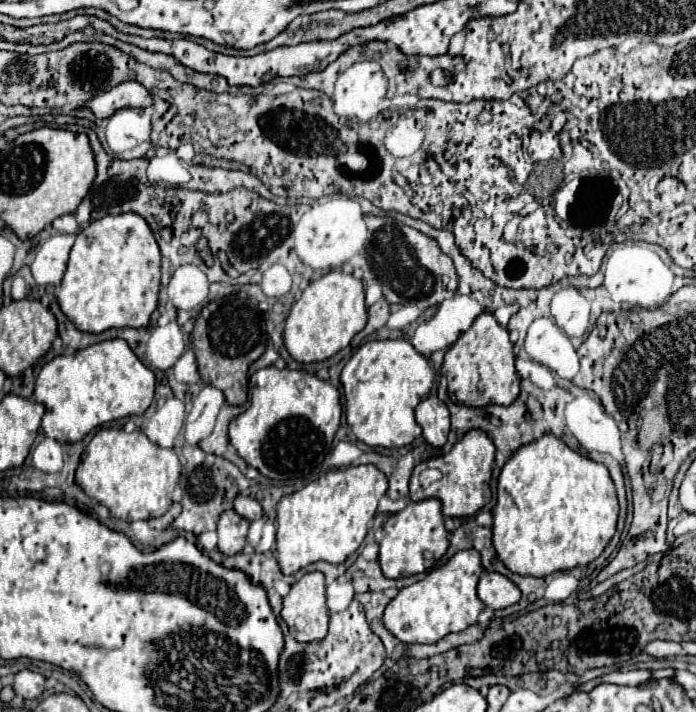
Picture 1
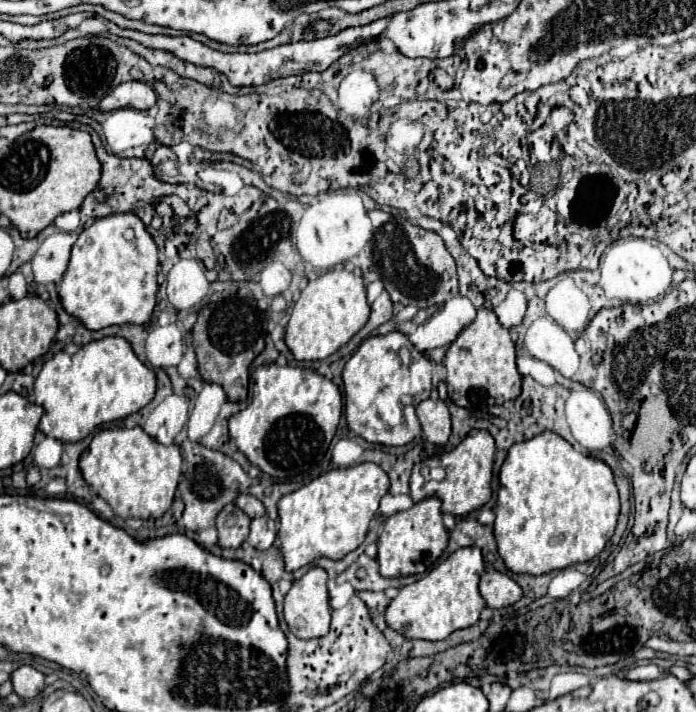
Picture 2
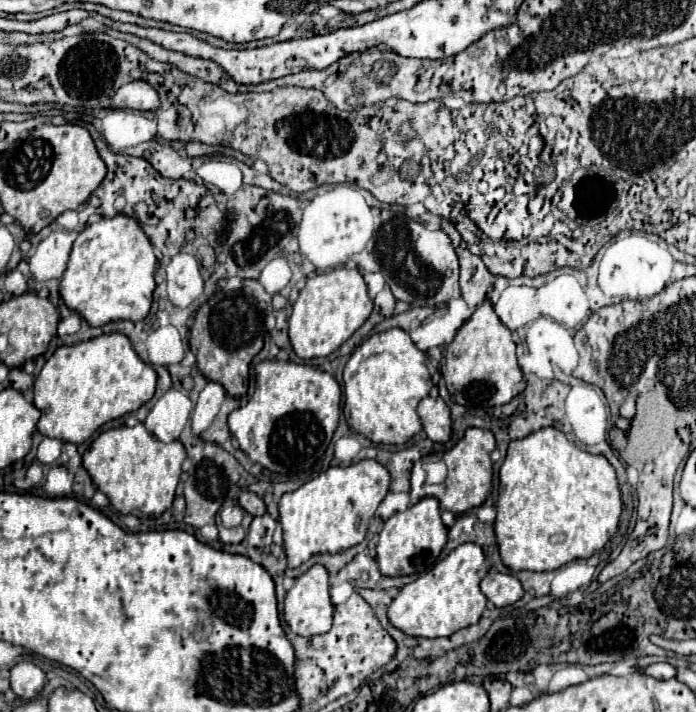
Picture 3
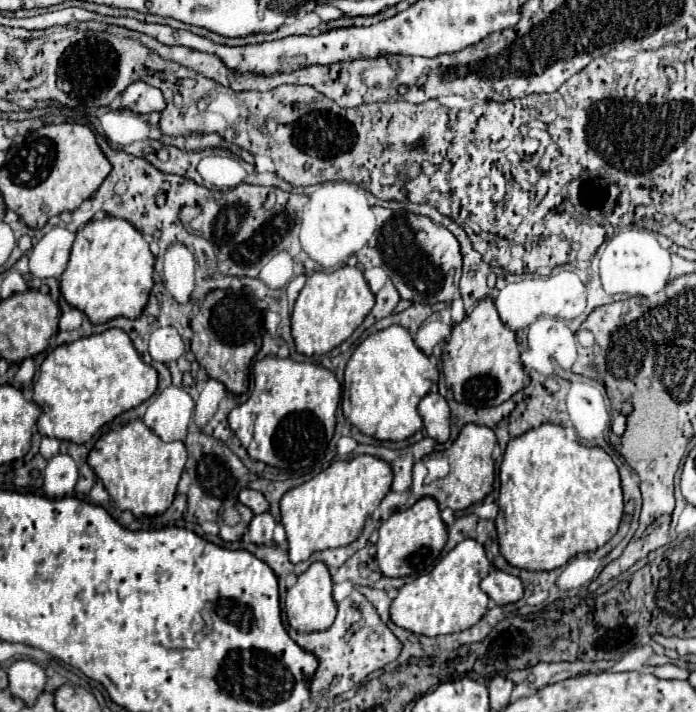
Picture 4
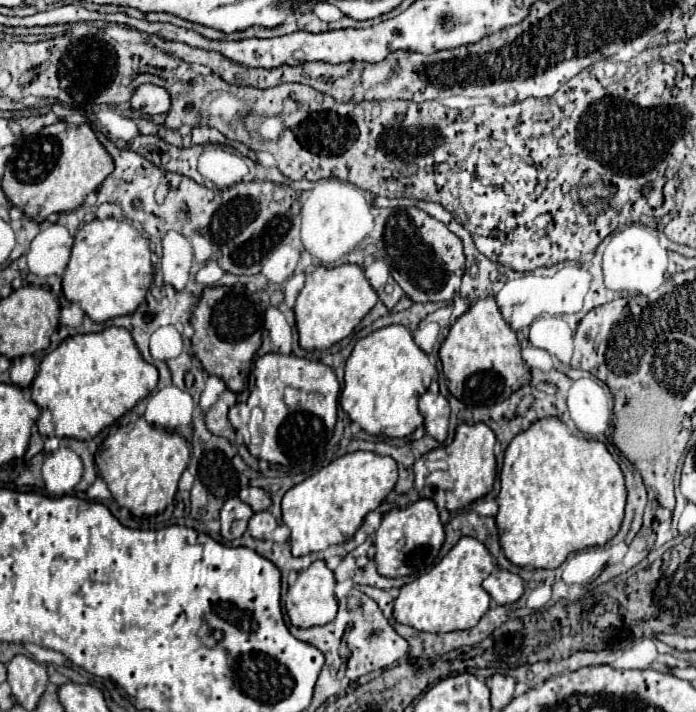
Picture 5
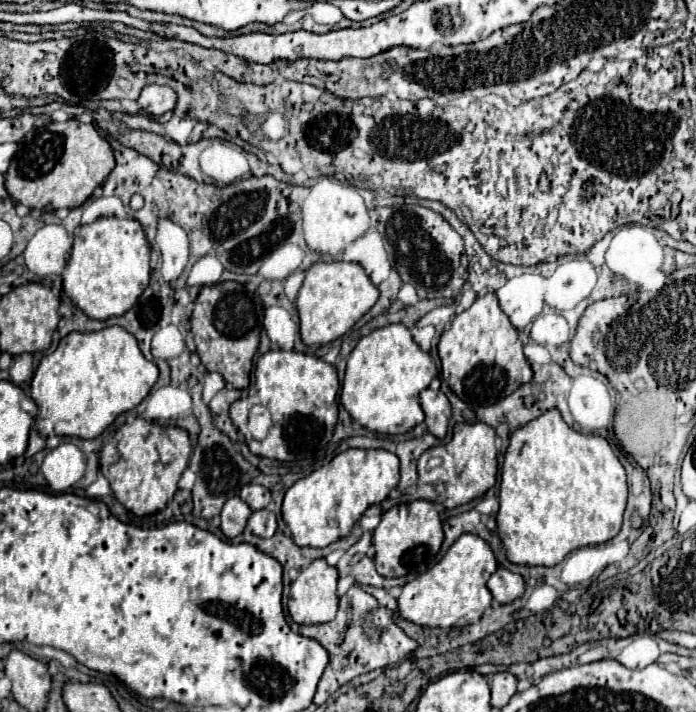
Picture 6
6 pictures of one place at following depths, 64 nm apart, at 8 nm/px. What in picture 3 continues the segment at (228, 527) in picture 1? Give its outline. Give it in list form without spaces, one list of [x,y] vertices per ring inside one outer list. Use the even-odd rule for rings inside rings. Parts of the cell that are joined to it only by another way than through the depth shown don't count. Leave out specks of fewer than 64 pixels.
[[[244,512],[242,522],[234,528],[226,528],[224,524],[220,524],[220,520],[216,520],[216,526],[218,526],[218,532],[220,532],[220,542],[222,544],[240,544],[244,540],[244,536],[248,534],[250,522],[252,522],[252,516],[248,512]]]

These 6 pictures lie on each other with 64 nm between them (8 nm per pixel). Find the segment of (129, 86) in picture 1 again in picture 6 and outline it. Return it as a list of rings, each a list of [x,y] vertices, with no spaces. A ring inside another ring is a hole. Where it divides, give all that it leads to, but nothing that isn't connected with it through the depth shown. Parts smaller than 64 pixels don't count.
[[[144,86],[138,96],[138,106],[150,116],[160,116],[176,106],[176,92],[170,86]]]

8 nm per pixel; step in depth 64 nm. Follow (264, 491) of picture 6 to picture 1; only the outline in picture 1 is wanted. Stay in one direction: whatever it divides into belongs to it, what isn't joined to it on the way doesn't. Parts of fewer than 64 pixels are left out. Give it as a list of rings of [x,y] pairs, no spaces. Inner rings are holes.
[[[236,496],[236,500],[234,500],[234,510],[240,514],[240,516],[244,516],[246,520],[258,520],[260,516],[264,516],[264,512],[262,512],[262,506],[258,504],[258,500],[254,500],[254,498],[250,498],[250,496]]]

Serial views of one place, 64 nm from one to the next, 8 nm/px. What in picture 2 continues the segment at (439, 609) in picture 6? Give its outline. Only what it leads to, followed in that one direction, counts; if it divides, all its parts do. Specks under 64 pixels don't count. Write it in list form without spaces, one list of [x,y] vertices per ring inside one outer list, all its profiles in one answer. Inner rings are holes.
[[[468,546],[456,550],[422,580],[400,590],[400,594],[386,608],[386,624],[404,638],[430,642],[444,640],[448,634],[476,624],[482,608],[486,606],[484,598],[478,592],[478,580],[482,572],[484,560],[480,548]]]

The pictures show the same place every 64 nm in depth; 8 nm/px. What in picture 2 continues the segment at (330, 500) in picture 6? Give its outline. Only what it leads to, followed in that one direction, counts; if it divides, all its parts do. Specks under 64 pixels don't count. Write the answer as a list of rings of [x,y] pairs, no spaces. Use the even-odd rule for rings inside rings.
[[[364,462],[350,468],[330,470],[318,476],[316,480],[312,480],[310,484],[302,486],[300,490],[282,496],[282,500],[278,502],[278,540],[280,540],[280,554],[284,558],[286,572],[294,572],[316,558],[342,560],[348,552],[356,550],[364,542],[368,526],[378,510],[378,502],[386,492],[388,492],[386,472],[378,464]]]

